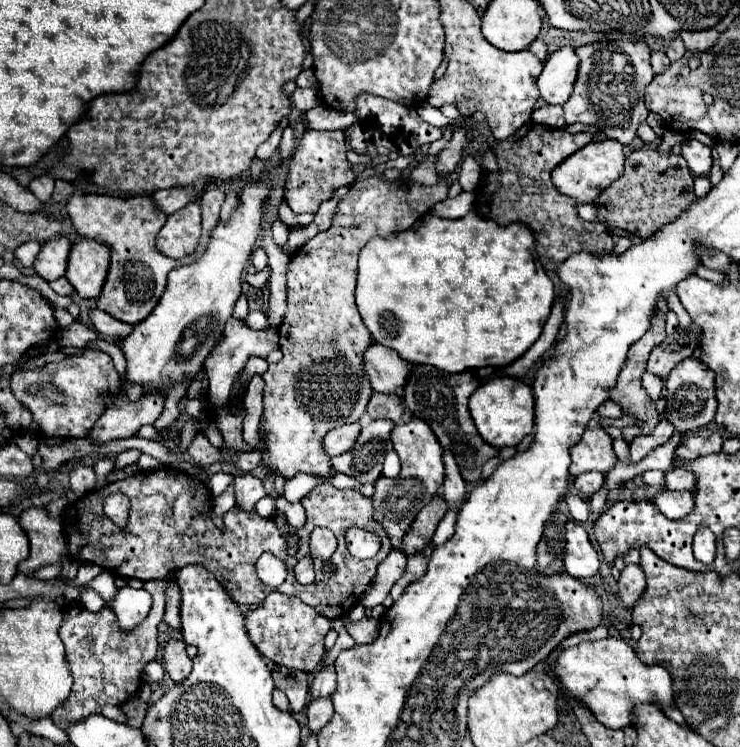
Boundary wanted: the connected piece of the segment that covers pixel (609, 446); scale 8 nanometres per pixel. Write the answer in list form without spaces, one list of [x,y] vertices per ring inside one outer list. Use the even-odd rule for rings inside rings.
[[[599,425],[593,429],[587,429],[581,437],[581,443],[577,443],[571,449],[571,475],[577,477],[585,471],[599,471],[607,473],[617,465],[617,455],[613,451],[613,437],[607,435],[607,431]]]

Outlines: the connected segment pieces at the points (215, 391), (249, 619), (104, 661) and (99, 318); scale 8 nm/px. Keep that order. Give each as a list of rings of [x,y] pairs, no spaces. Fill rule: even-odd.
[[[229,317],[229,323],[225,323],[225,331],[219,339],[219,343],[211,349],[209,357],[203,363],[203,371],[209,379],[209,399],[223,405],[227,399],[231,399],[231,389],[239,381],[239,373],[245,367],[245,363],[251,357],[267,357],[273,349],[279,349],[279,335],[275,329],[269,329],[269,333],[251,329],[245,321],[239,321],[235,317]]]
[[[273,591],[265,597],[261,605],[247,611],[245,615],[245,631],[253,645],[259,649],[259,653],[273,663],[285,665],[289,669],[301,669],[301,671],[313,671],[323,655],[323,639],[327,631],[331,629],[331,621],[319,615],[313,607],[305,605],[301,599],[283,595],[279,591]]]
[[[169,577],[151,580],[144,583],[144,589],[153,597],[153,605],[149,617],[139,625],[135,631],[125,633],[119,629],[117,619],[111,609],[101,609],[97,613],[87,611],[85,607],[71,607],[63,613],[63,623],[61,623],[61,639],[65,643],[65,655],[71,665],[73,673],[73,689],[71,693],[77,697],[67,699],[63,707],[53,711],[53,723],[57,727],[67,729],[71,723],[77,723],[81,719],[87,719],[89,715],[101,713],[103,705],[123,705],[129,701],[141,685],[141,673],[143,667],[155,659],[157,655],[157,625],[163,619],[165,613],[165,603],[167,603],[167,583]]]
[[[95,309],[95,315],[89,315],[89,319],[93,321],[95,329],[103,335],[111,335],[111,337],[117,337],[117,339],[123,339],[125,335],[129,335],[129,331],[133,329],[131,325],[127,323],[119,323],[117,319],[113,319],[109,313],[101,311],[101,309]]]

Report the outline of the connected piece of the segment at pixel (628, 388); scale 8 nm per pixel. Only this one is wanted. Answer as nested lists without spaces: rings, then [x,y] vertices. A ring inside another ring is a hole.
[[[659,313],[659,315],[653,319],[651,329],[645,333],[645,337],[641,337],[641,339],[631,347],[631,351],[629,351],[629,355],[627,355],[627,363],[625,363],[625,367],[621,369],[621,379],[617,379],[617,385],[615,385],[615,389],[611,391],[611,399],[613,399],[615,403],[619,403],[625,413],[635,415],[635,417],[643,423],[643,435],[649,435],[651,429],[657,425],[657,411],[655,411],[655,403],[647,397],[645,389],[641,387],[641,375],[645,373],[645,363],[647,363],[647,357],[649,357],[651,349],[653,349],[655,345],[659,345],[665,337],[667,337],[667,335],[665,335],[665,319],[663,319],[663,315]]]

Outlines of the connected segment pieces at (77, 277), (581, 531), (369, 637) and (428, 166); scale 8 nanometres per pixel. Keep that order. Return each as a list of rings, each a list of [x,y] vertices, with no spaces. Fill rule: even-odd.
[[[81,239],[69,253],[65,277],[71,281],[81,297],[93,299],[105,285],[105,273],[109,271],[109,249],[95,239]]]
[[[567,521],[565,525],[565,569],[571,577],[585,579],[599,571],[599,553],[589,541],[589,533],[583,523]]]
[[[364,617],[361,623],[352,624],[343,618],[345,628],[349,631],[349,635],[355,639],[355,643],[371,643],[377,639],[379,635],[379,620],[373,617]]]
[[[429,157],[425,163],[415,167],[409,175],[411,181],[421,183],[421,185],[435,185],[437,183],[437,173],[435,173],[435,157]]]

